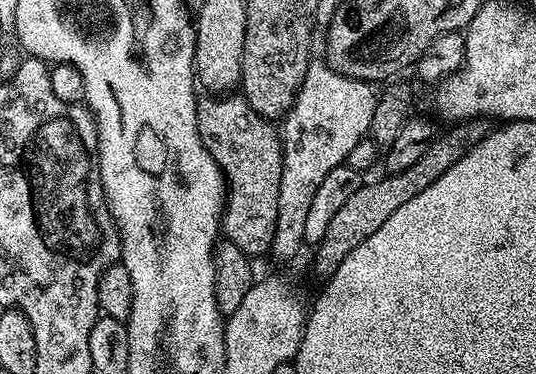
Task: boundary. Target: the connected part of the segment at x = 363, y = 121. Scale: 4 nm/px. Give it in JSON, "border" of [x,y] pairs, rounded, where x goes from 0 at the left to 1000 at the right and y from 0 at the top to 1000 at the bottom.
{"border":[[[604,160],[578,163],[547,283],[528,318],[521,588],[513,588],[507,687],[532,701],[560,674],[569,623],[578,612],[573,564],[580,556],[580,532],[595,492],[603,492],[610,460],[638,441],[655,396],[687,361],[701,275],[703,251],[690,222],[640,203]]]}

